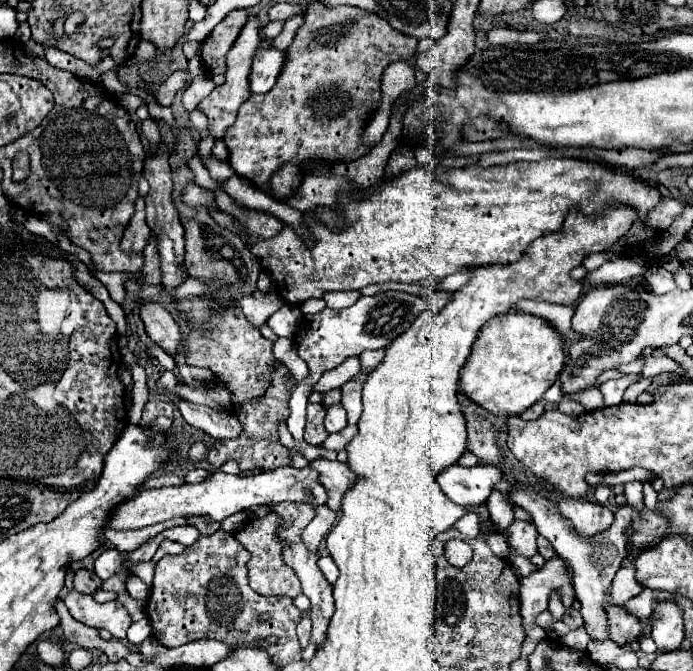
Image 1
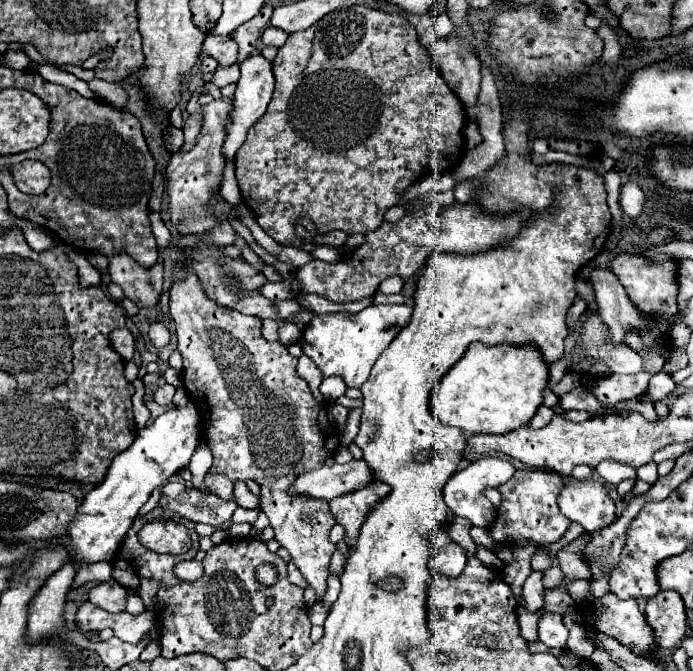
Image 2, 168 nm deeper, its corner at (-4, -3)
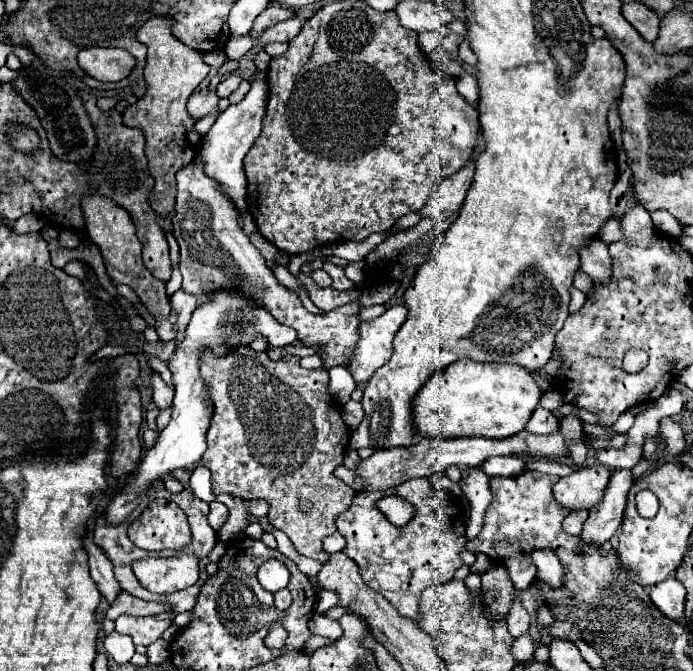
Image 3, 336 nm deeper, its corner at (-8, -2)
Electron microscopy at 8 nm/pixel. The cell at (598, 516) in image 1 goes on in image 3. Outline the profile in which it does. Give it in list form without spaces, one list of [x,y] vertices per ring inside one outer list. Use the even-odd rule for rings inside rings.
[[[590,465],[576,469],[568,477],[562,477],[553,486],[556,501],[570,511],[590,511],[604,497],[604,487],[608,487],[610,471],[604,465]]]

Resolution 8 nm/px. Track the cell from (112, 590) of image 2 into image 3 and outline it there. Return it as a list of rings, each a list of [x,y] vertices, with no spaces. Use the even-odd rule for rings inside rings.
[[[120,591],[120,595],[116,597],[116,603],[110,605],[108,609],[108,619],[116,619],[120,615],[156,615],[160,611],[170,611],[166,605],[162,603],[150,603],[150,601],[142,601],[142,599],[136,599],[134,595],[128,595],[126,591]]]

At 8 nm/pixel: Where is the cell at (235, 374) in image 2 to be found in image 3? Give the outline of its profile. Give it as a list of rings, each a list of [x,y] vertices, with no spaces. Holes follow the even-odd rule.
[[[236,347],[236,351],[228,351],[228,355],[212,355],[212,351],[204,349],[200,355],[200,377],[206,381],[214,403],[208,449],[202,455],[202,465],[212,471],[214,495],[228,493],[246,501],[268,501],[270,523],[290,537],[296,551],[326,563],[330,553],[324,551],[322,539],[336,533],[338,515],[350,507],[350,501],[356,495],[352,487],[334,477],[334,467],[342,463],[350,441],[350,429],[342,421],[340,405],[328,393],[328,373],[324,369],[302,369],[300,357],[294,355],[272,361],[268,351]]]

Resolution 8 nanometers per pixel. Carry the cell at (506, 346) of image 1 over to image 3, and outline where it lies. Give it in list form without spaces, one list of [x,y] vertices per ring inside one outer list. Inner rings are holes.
[[[460,359],[432,375],[414,399],[414,425],[424,437],[488,437],[504,439],[522,431],[542,397],[534,375],[510,363],[478,363]]]

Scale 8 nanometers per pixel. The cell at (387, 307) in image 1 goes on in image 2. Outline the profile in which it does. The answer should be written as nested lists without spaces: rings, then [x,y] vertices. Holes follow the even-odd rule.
[[[386,304],[368,306],[358,314],[322,314],[314,316],[304,330],[300,340],[302,352],[314,360],[324,376],[338,374],[350,388],[360,388],[386,346],[396,338],[396,334],[408,324],[412,306],[408,304]]]

